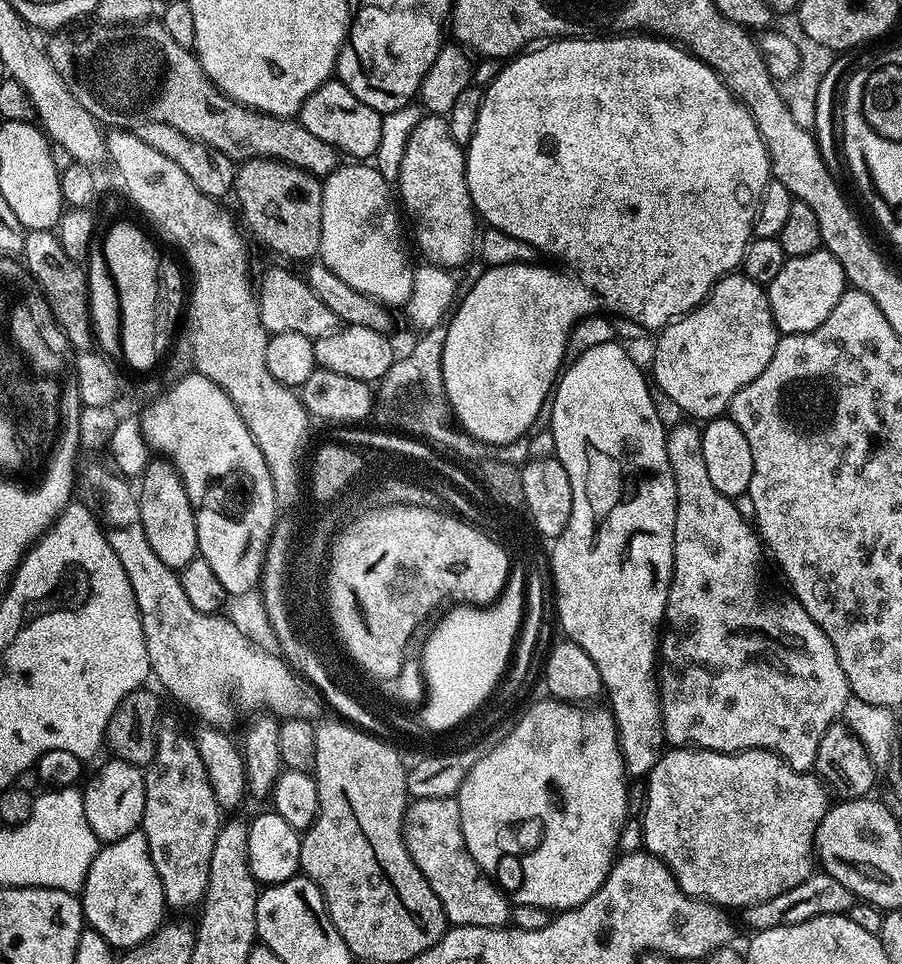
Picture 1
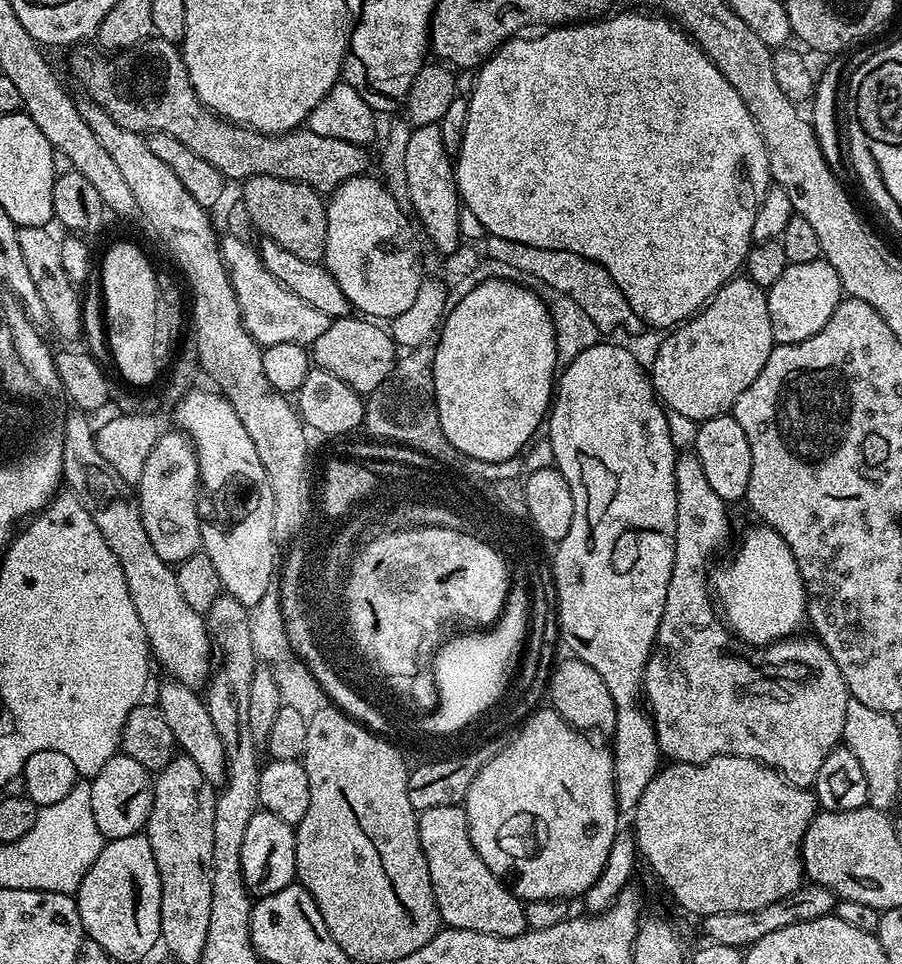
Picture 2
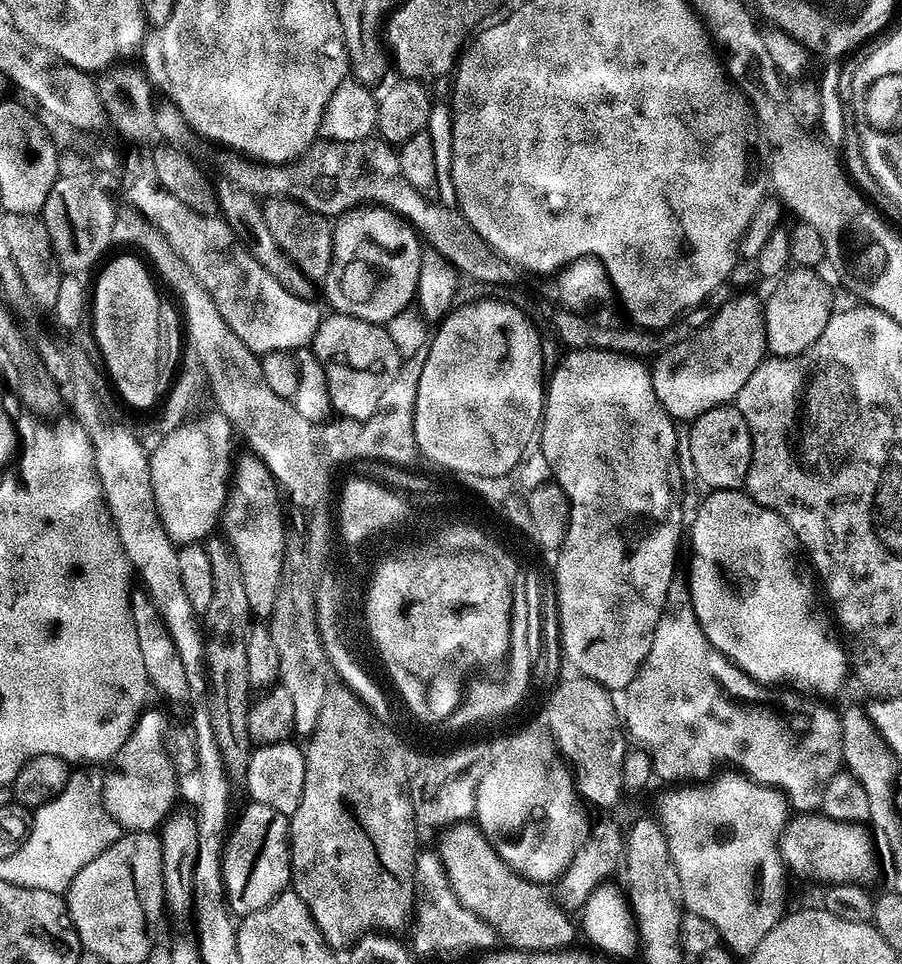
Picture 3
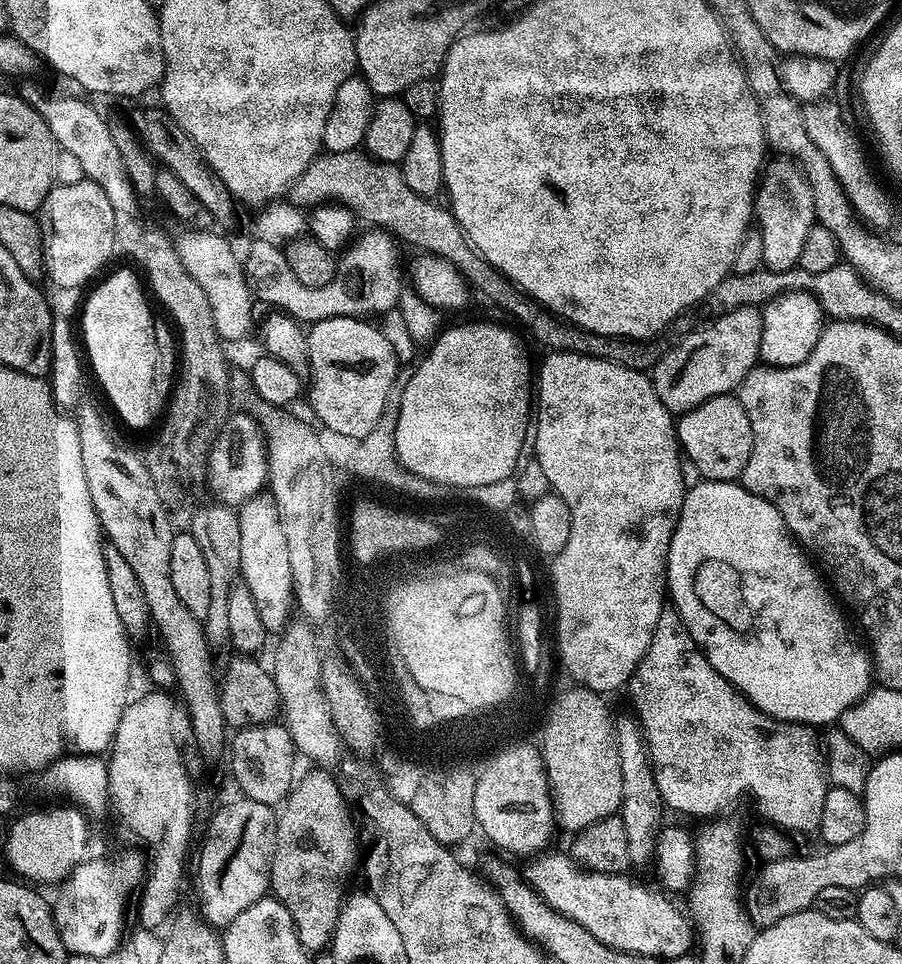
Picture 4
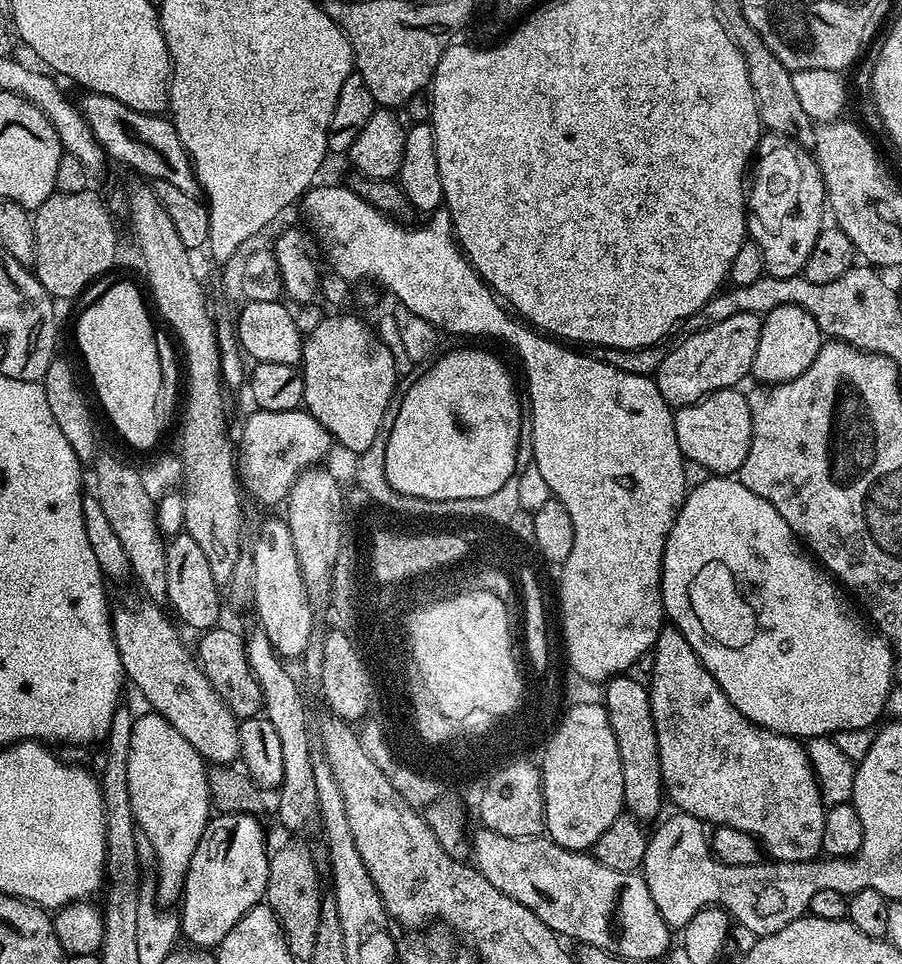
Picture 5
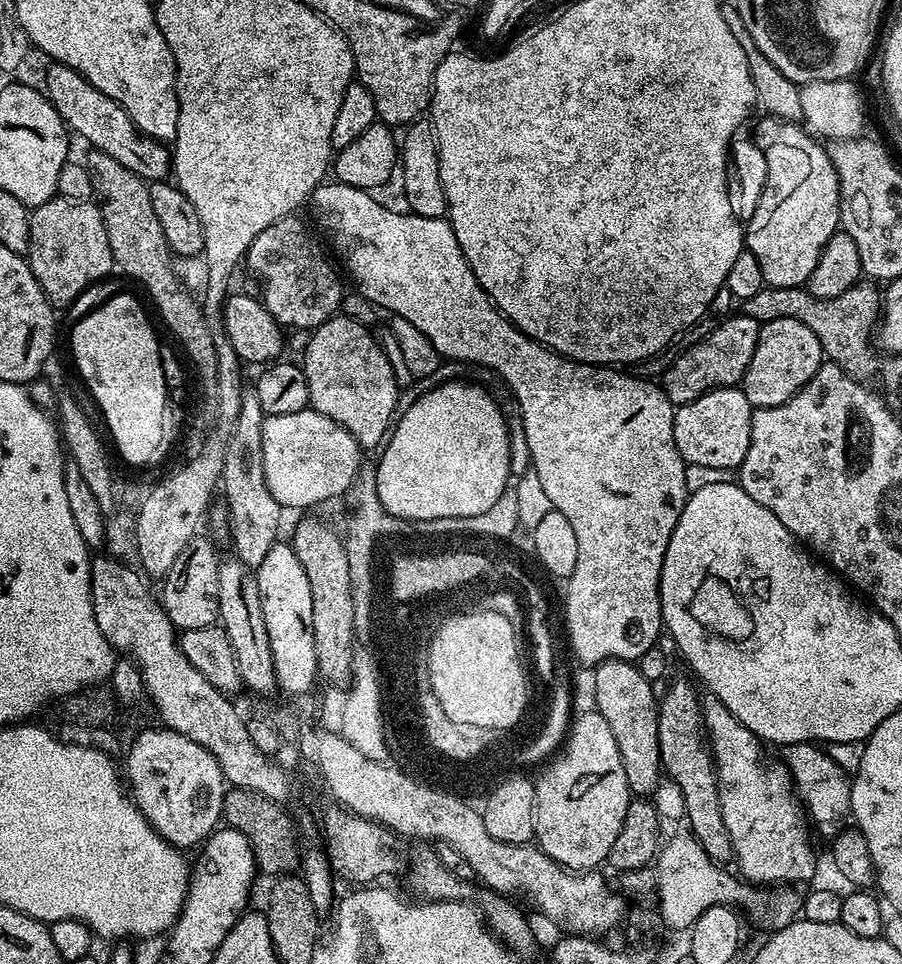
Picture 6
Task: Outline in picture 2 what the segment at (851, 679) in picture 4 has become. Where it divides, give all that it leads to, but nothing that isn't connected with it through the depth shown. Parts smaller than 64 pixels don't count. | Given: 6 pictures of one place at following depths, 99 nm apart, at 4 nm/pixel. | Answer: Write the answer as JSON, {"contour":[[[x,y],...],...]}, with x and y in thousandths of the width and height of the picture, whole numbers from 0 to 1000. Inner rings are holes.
{"contour":[[[841,546],[834,548],[820,560],[812,582],[804,589],[788,594],[787,610],[792,615],[793,626],[800,636],[800,642],[809,652],[810,659],[829,668],[850,670],[861,664],[877,661],[884,655],[882,650],[894,643],[896,633],[896,613],[891,611],[889,595],[880,575],[876,575],[876,566],[860,553],[857,548]]]}

